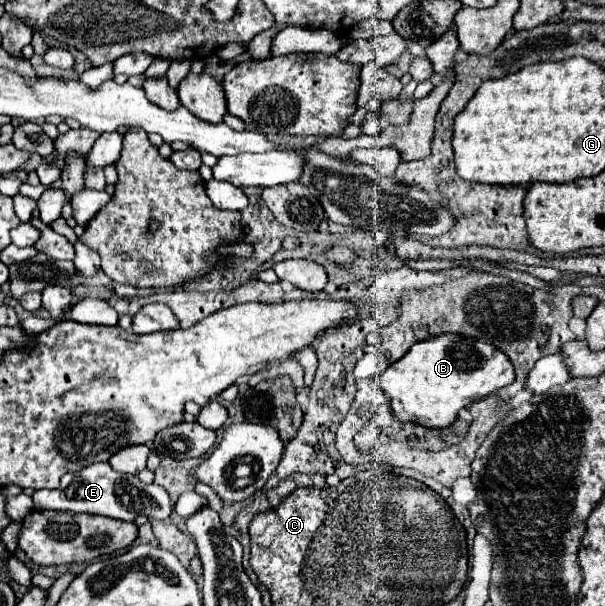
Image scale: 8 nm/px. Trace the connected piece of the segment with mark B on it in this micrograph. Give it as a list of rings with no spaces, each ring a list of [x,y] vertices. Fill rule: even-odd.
[[[439,335],[413,345],[397,363],[381,375],[381,387],[399,423],[415,423],[429,429],[449,427],[463,407],[513,383],[513,365],[505,353],[489,343],[461,335]]]

